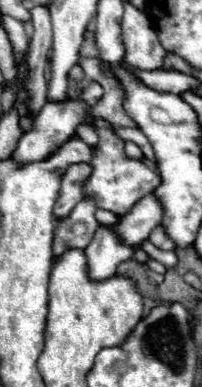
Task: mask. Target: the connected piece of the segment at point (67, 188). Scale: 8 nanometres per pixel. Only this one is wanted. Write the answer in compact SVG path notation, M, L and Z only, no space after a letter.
M82 162L82 164L74 164L68 168L68 172L62 178L62 190L60 196L54 204L54 216L56 220L64 220L70 210L84 198L82 194L82 184L84 180L90 176L90 164Z

